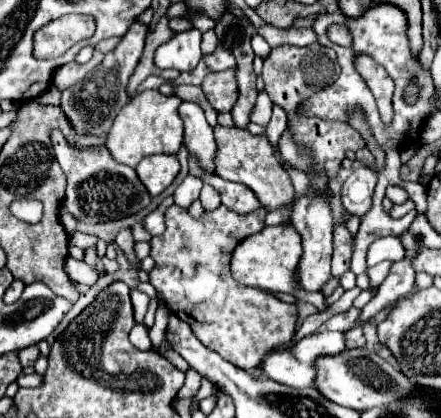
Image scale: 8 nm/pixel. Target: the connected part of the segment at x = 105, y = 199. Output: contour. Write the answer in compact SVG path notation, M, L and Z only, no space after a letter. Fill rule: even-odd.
M52 129L50 139L52 139L56 159L68 177L64 207L78 221L100 223L100 221L124 219L150 205L150 195L146 187L142 185L142 181L138 179L136 171L128 165L116 163L104 145L94 145L94 147L84 147L84 149L72 147L64 139L60 129Z

